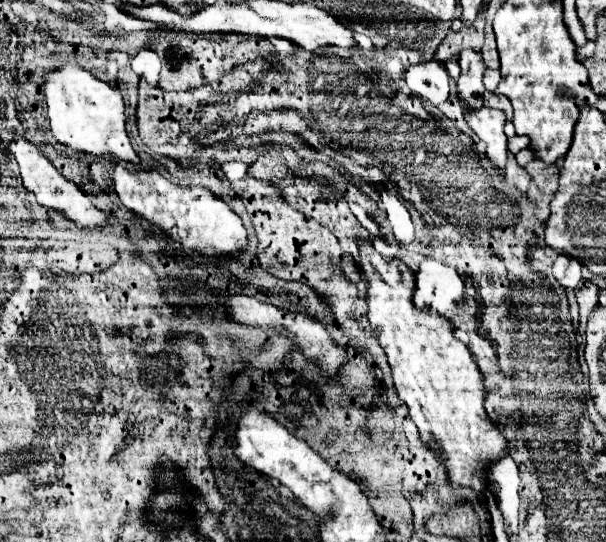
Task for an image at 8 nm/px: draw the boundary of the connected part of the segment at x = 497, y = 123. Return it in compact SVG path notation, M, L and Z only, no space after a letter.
M488 106L464 108L464 118L470 124L470 128L478 134L478 138L486 144L486 156L490 158L490 162L504 172L504 164L506 164L504 112L488 108Z

